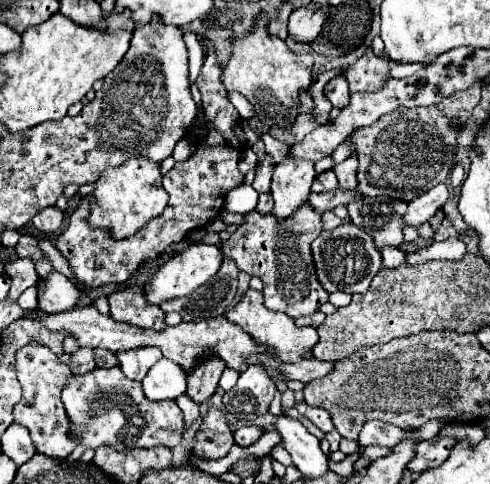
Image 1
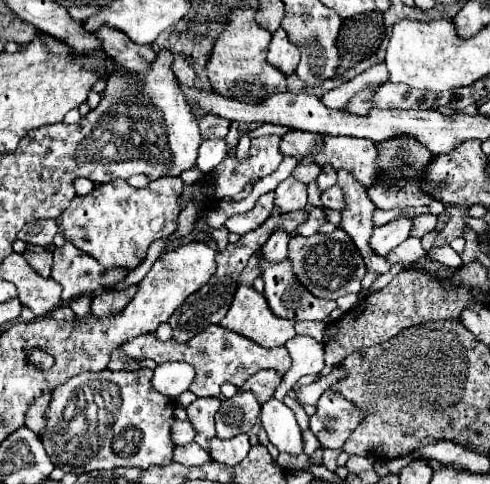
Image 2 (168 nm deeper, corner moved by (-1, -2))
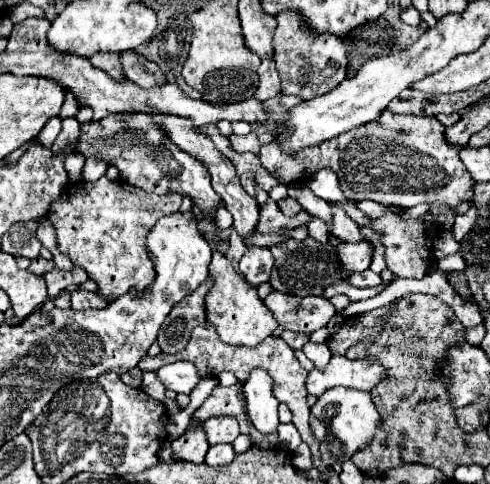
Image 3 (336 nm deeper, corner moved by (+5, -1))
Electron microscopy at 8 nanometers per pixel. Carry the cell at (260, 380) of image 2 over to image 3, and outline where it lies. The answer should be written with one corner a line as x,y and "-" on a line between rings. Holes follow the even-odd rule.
234,383
230,387
216,387
212,395
206,399
206,403
194,413
196,423
204,423
208,417
214,415
234,415
242,421
242,433
246,433
250,427
246,423
244,411
246,411
246,395
242,383

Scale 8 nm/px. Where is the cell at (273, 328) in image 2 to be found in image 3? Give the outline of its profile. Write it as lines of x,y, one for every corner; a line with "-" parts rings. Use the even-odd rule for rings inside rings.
218,251
212,252
212,259
208,267
209,275
214,277
214,287
206,299
206,319
214,325
216,333
224,343
230,345
248,345
256,347
260,345
272,331
278,327
276,319
268,311
268,307
258,297
258,289
246,283
246,279
234,271
234,267

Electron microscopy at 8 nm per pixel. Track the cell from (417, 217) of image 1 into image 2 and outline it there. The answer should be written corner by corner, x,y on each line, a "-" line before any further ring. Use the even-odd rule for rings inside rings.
398,216
396,220
374,228
372,236
370,236
370,248
378,254
378,256
386,256
392,248
396,248
400,242
404,242
410,234
412,228
412,220
408,216

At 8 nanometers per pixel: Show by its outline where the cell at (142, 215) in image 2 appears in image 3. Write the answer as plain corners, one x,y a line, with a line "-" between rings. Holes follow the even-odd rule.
100,177
94,183
66,185
60,199
52,203
48,221
56,231
58,251
84,267
88,277
98,283
98,293
110,299
124,295
128,289
142,291
152,283
154,271
148,259
146,237
160,217
172,215
182,203
182,195
170,191
164,195
142,191
130,183
116,183

